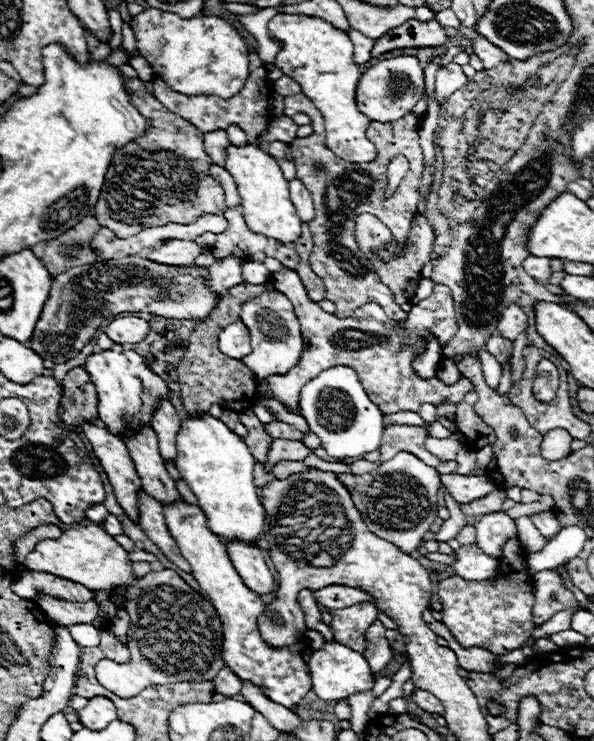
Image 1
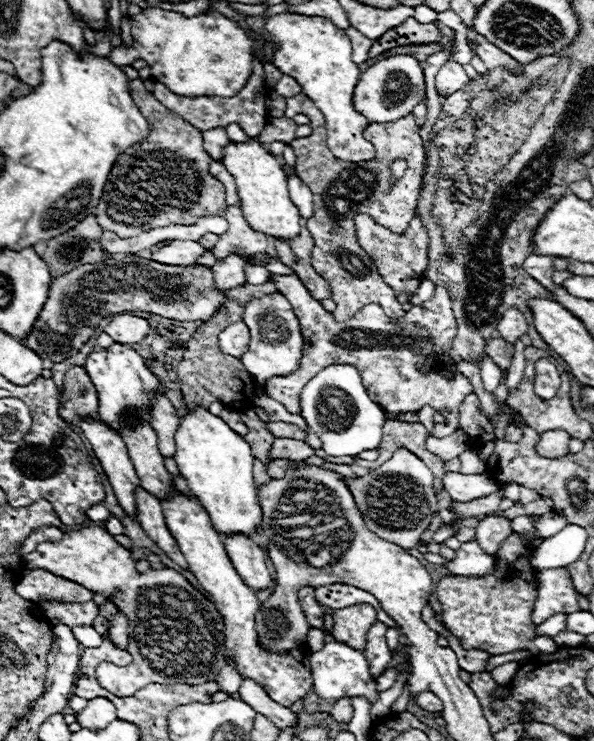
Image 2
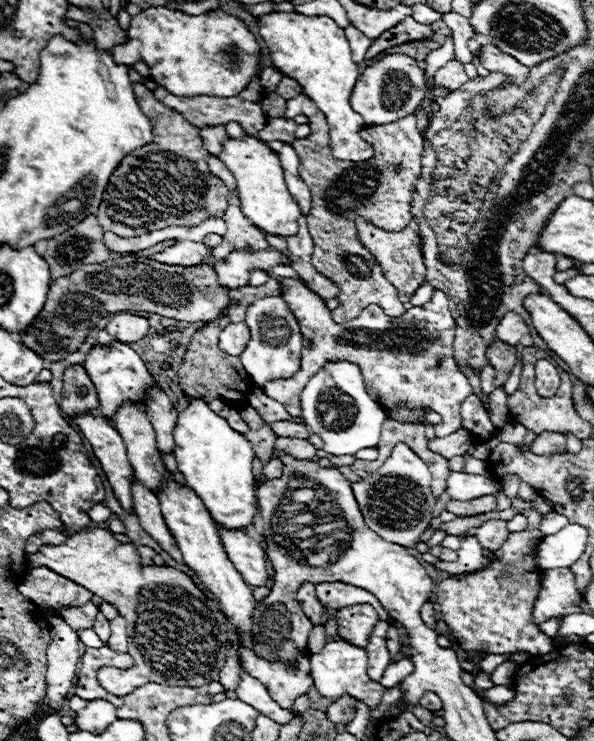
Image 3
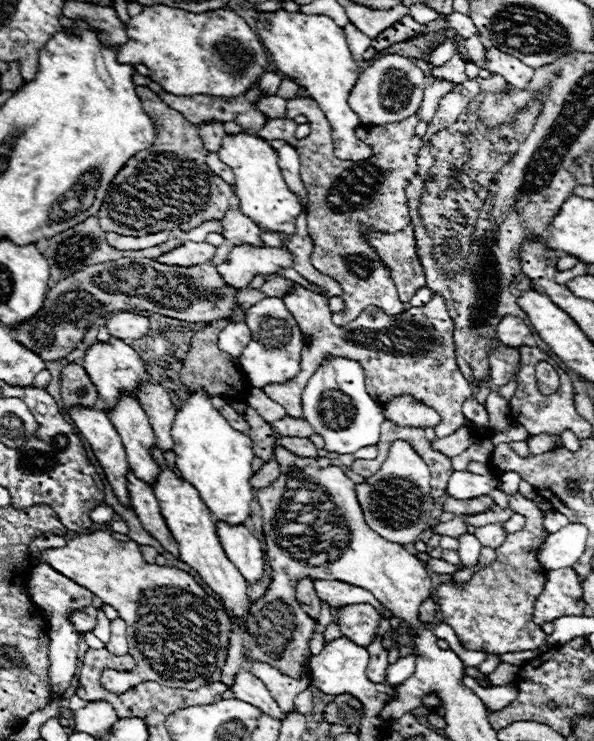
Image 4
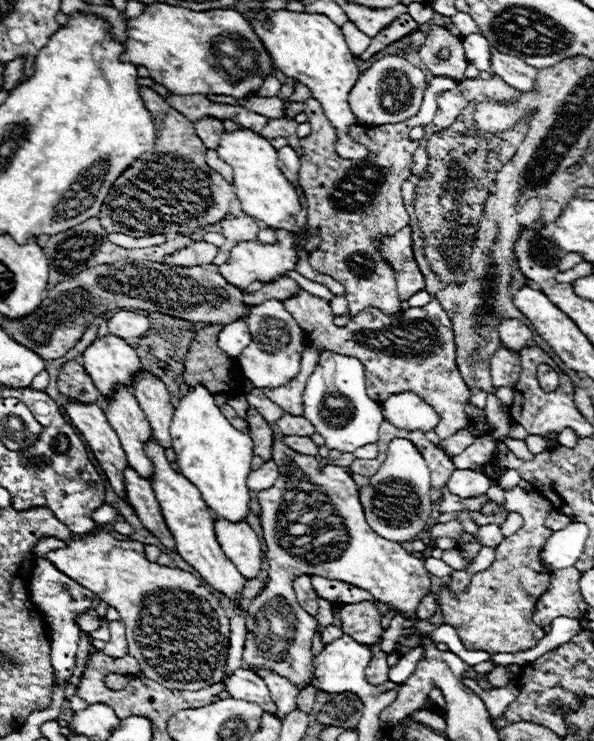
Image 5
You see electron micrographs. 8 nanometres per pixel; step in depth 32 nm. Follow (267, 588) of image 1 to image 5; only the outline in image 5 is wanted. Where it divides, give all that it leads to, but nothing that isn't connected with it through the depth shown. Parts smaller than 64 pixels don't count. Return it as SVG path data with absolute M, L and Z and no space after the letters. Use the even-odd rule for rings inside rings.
M216 518L216 536L220 538L220 546L224 546L224 554L228 554L240 574L246 580L256 578L262 564L262 548L254 530L246 522L224 522Z

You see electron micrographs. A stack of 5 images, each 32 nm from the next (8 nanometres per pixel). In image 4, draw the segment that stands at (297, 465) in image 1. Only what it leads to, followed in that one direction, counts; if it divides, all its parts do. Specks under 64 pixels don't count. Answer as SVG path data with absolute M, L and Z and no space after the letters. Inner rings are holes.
M270 460L260 468L258 474L252 476L252 488L256 488L256 490L264 488L264 486L272 484L278 476L280 476L280 464L276 460Z

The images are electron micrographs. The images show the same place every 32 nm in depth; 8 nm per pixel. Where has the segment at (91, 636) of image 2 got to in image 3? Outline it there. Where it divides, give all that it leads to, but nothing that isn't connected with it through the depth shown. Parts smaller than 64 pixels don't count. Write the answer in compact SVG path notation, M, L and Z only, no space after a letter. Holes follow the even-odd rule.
M86 628L86 630L76 630L76 636L82 644L86 644L86 648L100 648L102 646L102 640L98 638L98 634L92 630L92 628Z

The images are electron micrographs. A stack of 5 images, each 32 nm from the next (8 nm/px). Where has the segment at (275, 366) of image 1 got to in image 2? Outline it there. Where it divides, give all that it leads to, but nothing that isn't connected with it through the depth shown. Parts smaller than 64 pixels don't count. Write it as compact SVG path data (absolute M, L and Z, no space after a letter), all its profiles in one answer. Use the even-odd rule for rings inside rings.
M264 294L262 298L250 300L244 306L244 324L250 330L250 350L240 360L244 362L246 370L258 380L258 384L264 384L272 376L284 376L290 374L290 370L296 370L300 356L302 356L302 334L298 318L292 312L290 302L280 294Z

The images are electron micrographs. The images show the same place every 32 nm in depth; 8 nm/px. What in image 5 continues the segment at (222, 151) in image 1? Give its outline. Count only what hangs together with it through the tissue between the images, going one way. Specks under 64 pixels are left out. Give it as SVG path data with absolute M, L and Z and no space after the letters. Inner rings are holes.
M202 118L196 122L196 130L200 134L200 140L208 150L218 150L220 146L220 136L224 134L224 126L216 118Z

